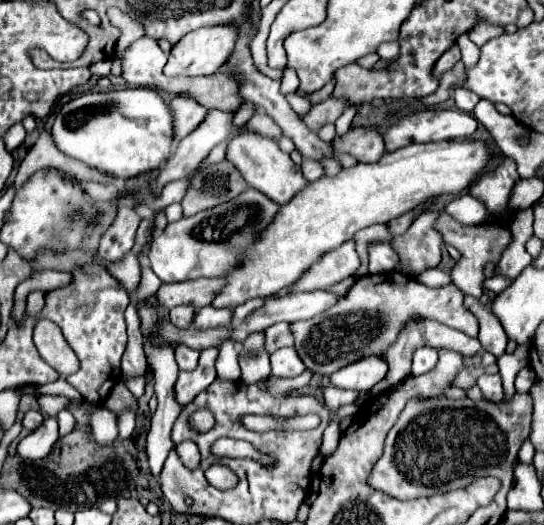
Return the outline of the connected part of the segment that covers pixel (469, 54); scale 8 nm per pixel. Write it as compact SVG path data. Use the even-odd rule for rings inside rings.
M468 34L460 36L460 40L456 40L456 44L458 44L460 50L462 50L462 62L464 62L464 66L466 66L466 68L476 66L476 60L480 58L480 50L476 48L476 44L470 42Z

